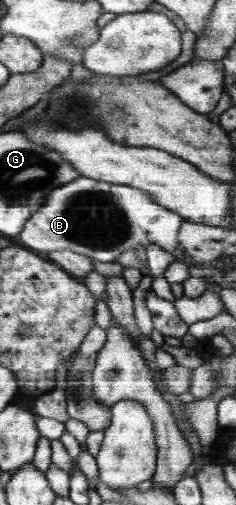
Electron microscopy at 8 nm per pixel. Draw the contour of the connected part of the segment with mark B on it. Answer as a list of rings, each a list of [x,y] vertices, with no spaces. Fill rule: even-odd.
[[[87,177],[70,181],[62,187],[56,187],[47,204],[43,204],[35,216],[31,215],[31,220],[26,220],[27,228],[22,228],[23,236],[19,236],[25,247],[40,251],[41,254],[73,251],[99,262],[116,262],[119,255],[130,248],[156,244],[175,257],[177,262],[201,267],[196,262],[188,262],[186,252],[178,243],[178,232],[185,218],[159,205],[151,198],[151,194]]]

